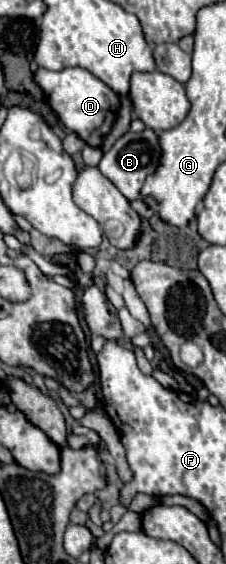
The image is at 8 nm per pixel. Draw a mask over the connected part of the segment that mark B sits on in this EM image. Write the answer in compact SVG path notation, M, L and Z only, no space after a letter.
M146 128L144 132L126 132L124 136L120 136L116 144L102 156L98 168L128 200L142 200L142 186L146 178L158 170L160 156L160 138L152 128Z

